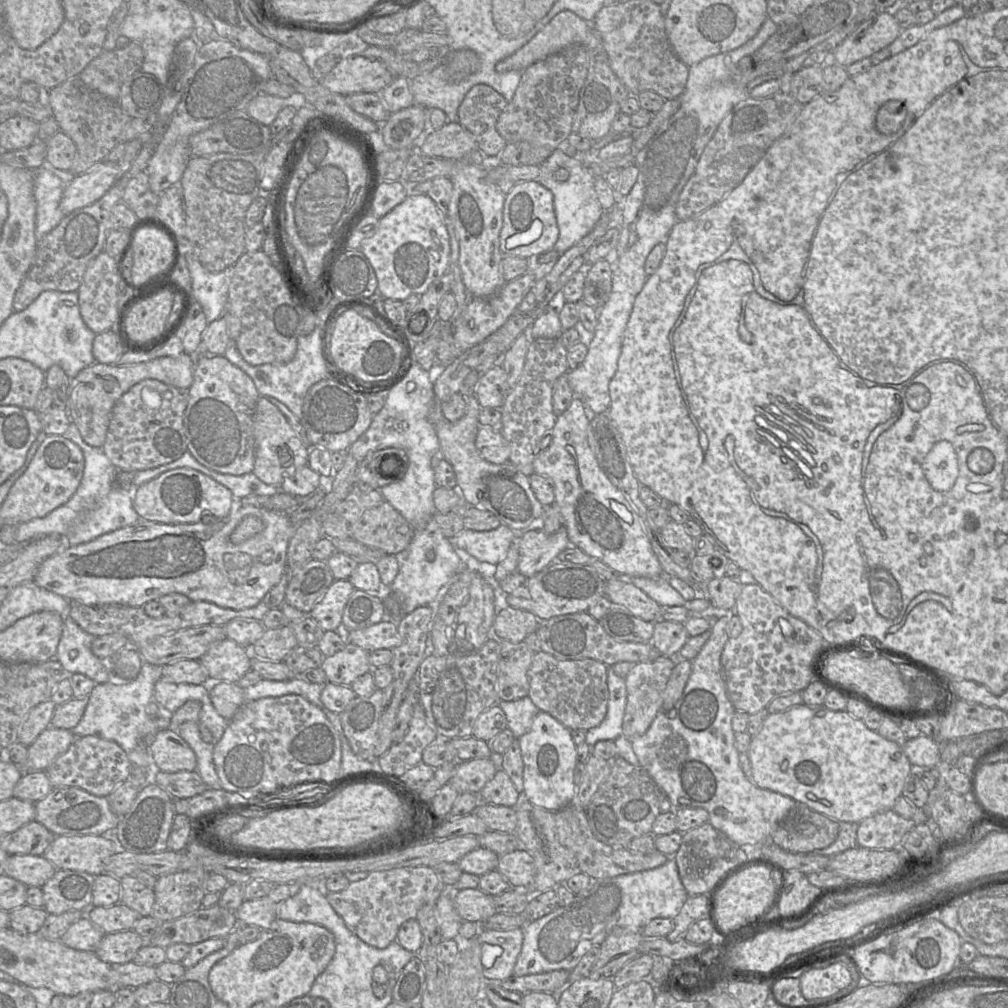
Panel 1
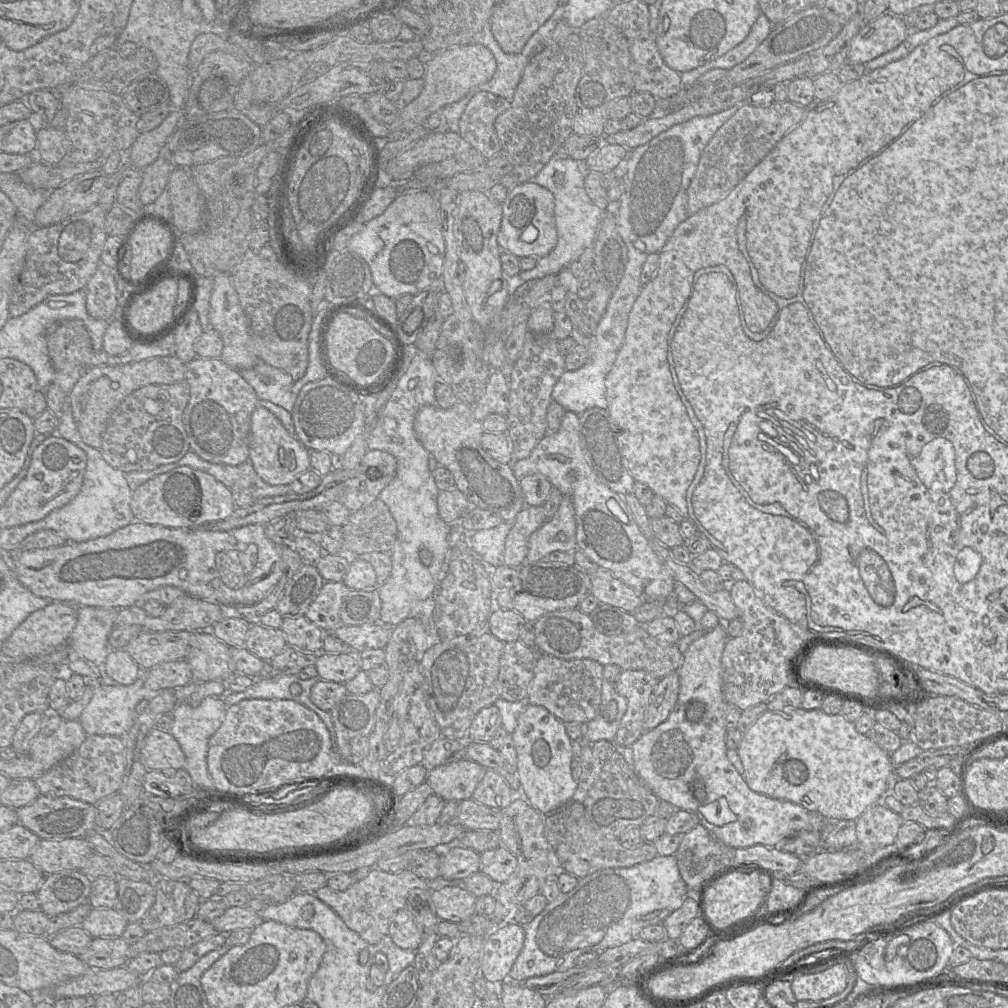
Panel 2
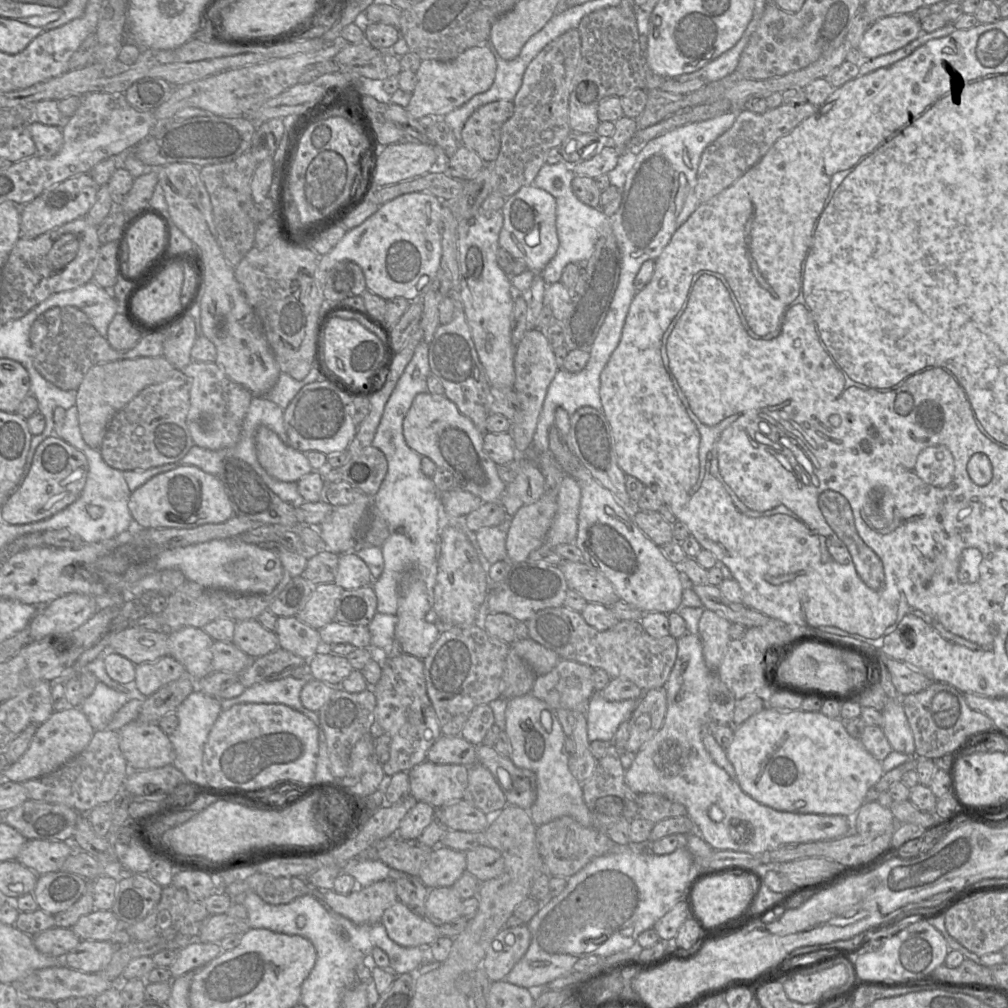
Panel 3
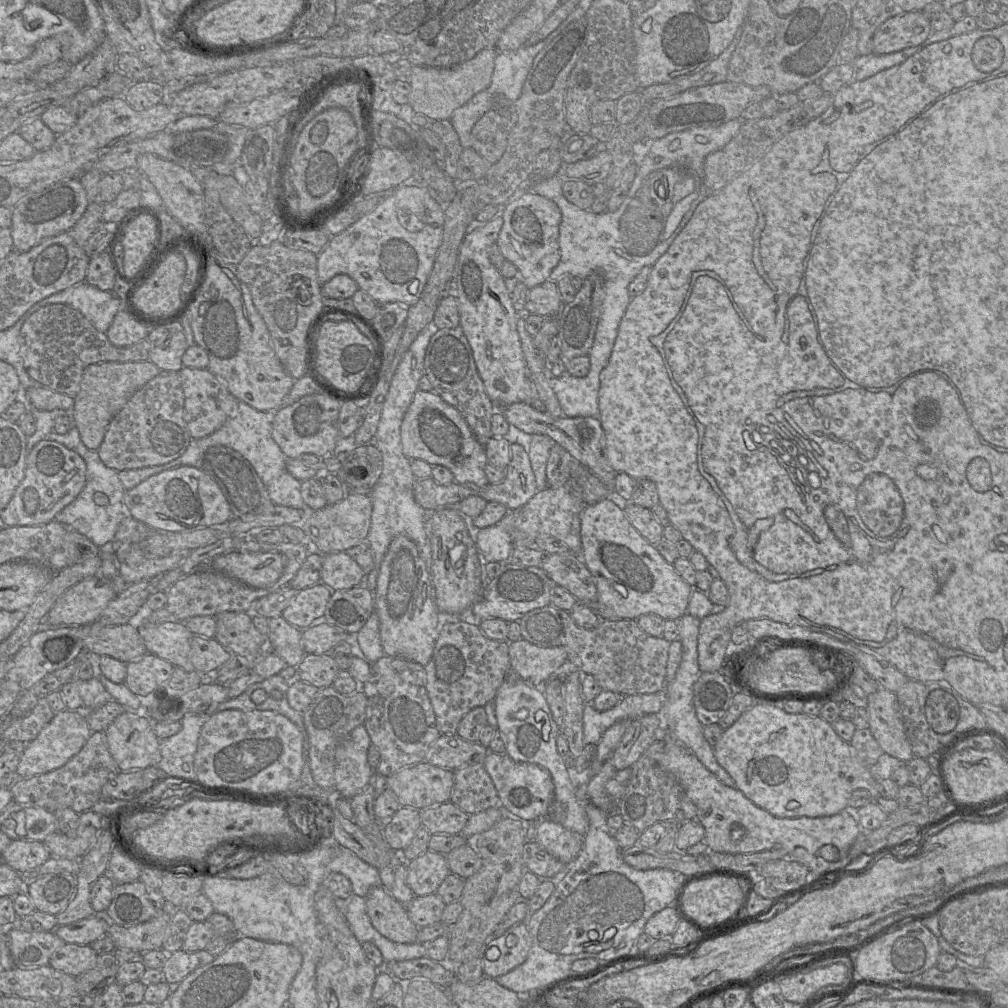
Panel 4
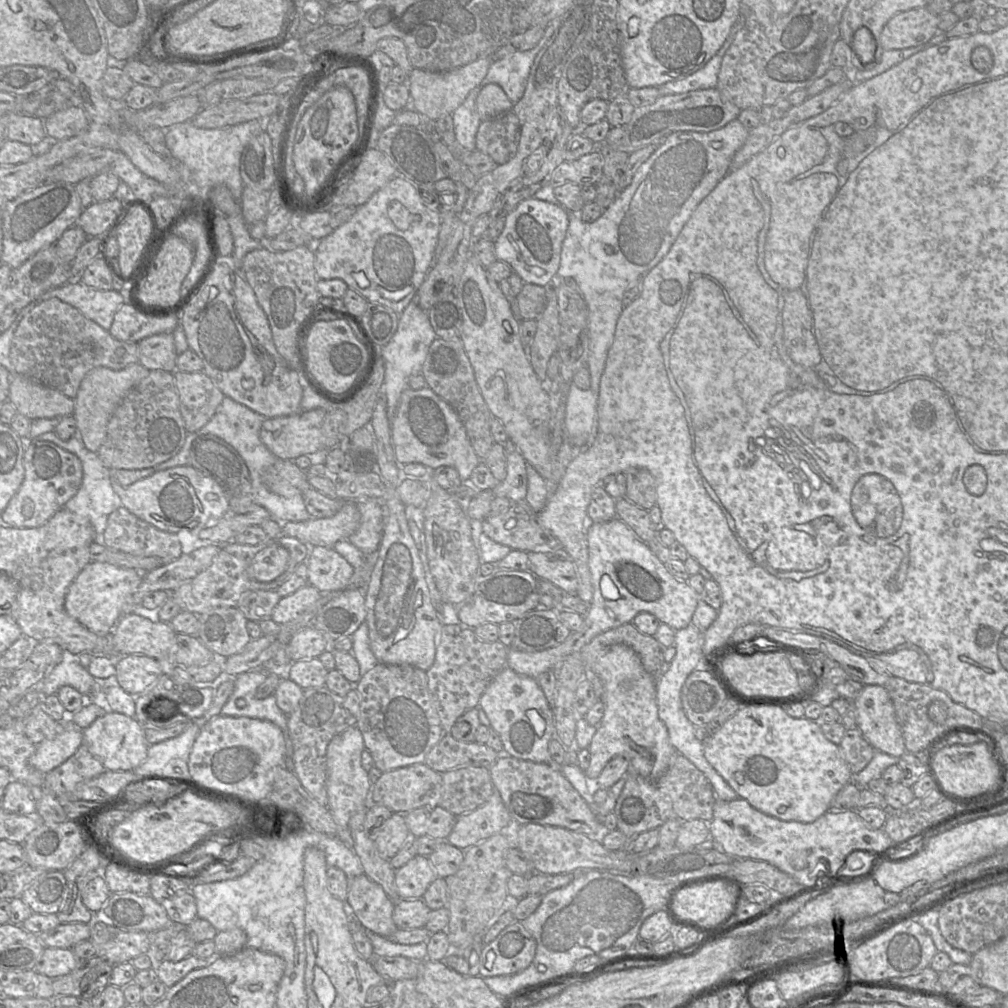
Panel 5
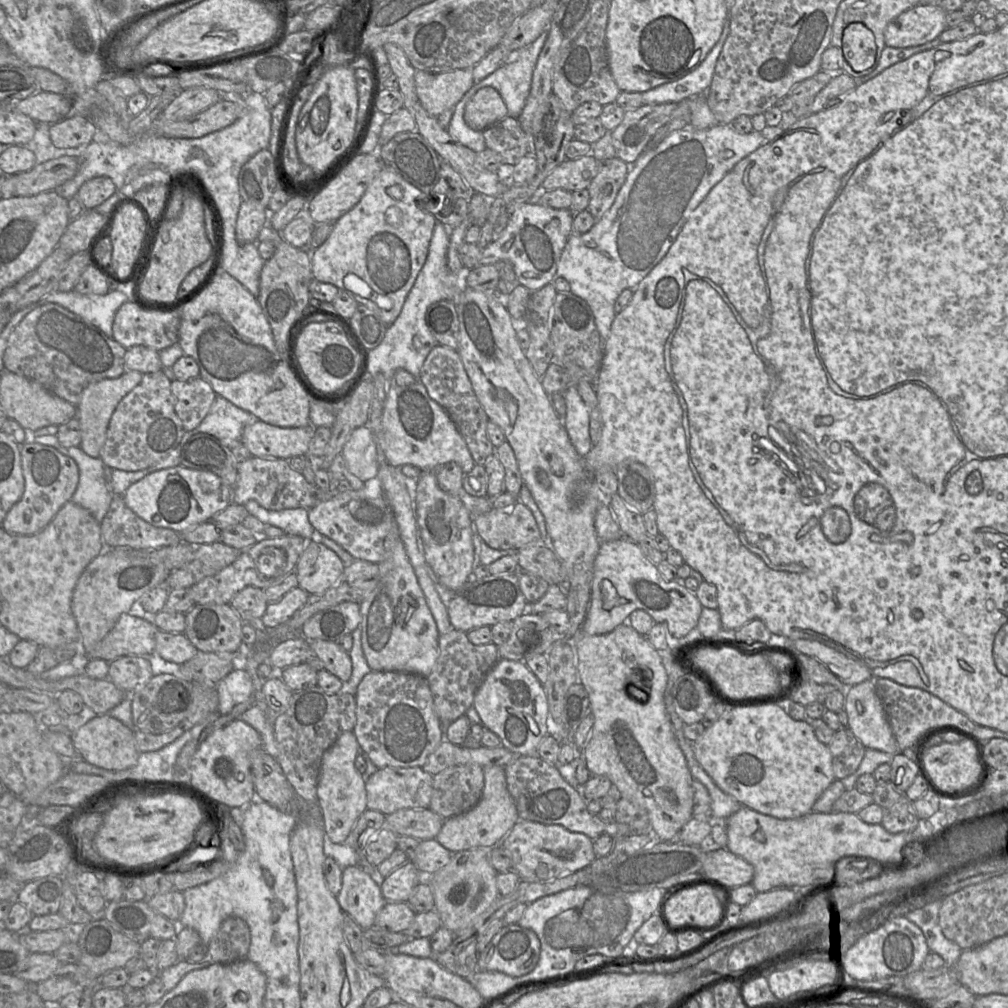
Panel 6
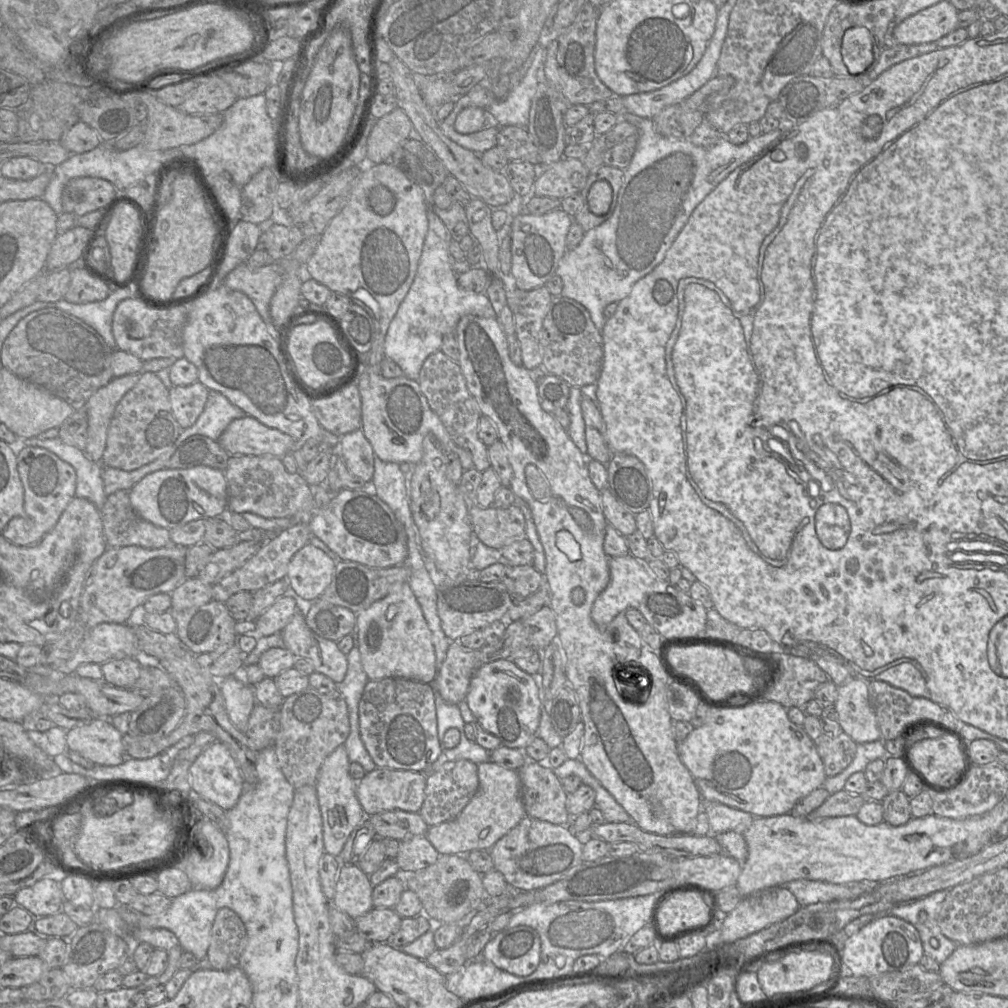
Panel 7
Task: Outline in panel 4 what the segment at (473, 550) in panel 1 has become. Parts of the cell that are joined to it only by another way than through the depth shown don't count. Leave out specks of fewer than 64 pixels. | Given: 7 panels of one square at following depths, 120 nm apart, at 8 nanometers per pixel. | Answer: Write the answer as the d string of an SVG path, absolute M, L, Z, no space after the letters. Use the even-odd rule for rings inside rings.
M499 525L480 529L478 546L486 562L506 562L514 549L512 536Z

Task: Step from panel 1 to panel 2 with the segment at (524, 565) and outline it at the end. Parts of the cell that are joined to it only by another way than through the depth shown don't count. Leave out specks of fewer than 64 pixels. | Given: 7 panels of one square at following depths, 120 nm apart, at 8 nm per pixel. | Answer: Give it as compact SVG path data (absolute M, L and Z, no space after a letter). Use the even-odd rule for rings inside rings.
M563 496L555 515L531 534L526 561L541 561L551 552L576 549L575 509L572 499Z

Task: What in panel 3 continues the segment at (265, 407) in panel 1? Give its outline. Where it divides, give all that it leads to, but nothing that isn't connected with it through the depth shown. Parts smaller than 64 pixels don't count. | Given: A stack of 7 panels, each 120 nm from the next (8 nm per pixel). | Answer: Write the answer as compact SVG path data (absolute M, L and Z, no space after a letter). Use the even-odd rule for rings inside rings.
M260 426L255 434L256 454L260 465L273 478L284 482L297 482L312 472L306 457L266 426Z

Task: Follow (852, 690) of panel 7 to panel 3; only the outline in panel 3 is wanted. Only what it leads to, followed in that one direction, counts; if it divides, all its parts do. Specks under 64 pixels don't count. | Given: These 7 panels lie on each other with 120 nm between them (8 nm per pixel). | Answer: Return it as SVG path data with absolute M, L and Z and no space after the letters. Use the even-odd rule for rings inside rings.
M889 698L881 711L883 715L883 732L894 751L916 756L914 737L904 712L901 698Z

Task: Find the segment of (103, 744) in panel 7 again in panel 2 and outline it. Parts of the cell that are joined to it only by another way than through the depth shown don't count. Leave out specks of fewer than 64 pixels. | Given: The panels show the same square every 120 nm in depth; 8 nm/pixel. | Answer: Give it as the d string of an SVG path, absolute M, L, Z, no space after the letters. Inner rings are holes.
M154 727L146 735L141 762L149 770L178 770L184 768L185 755L170 731Z

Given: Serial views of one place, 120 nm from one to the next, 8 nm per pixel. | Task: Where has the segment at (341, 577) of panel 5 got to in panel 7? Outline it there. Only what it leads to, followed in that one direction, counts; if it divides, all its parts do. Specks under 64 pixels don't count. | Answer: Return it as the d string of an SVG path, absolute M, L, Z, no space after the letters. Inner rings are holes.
M307 543L299 549L289 562L286 580L289 584L289 593L300 601L300 609L305 615L305 607L317 601L330 585L335 571L335 562L321 549Z

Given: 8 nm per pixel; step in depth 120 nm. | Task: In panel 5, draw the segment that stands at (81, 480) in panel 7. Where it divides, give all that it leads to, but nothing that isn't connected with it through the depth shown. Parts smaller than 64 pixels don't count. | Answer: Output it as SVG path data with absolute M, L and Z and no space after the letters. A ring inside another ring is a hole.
M47 432L36 439L52 442L80 459L83 468L82 484L78 492L65 504L64 508L89 520L97 533L97 539L101 539L106 529L109 515L121 506L120 497L115 493L111 485L112 470L103 464L97 453L89 451L78 436L73 436L65 441L60 439L55 432Z

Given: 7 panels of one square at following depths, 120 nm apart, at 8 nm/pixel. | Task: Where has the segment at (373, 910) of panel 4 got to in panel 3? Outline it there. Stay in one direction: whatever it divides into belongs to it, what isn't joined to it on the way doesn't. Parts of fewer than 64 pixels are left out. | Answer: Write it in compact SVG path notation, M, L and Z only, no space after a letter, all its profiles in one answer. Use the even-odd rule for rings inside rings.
M397 900L383 913L381 923L391 940L403 947L429 947L440 936L439 926Z

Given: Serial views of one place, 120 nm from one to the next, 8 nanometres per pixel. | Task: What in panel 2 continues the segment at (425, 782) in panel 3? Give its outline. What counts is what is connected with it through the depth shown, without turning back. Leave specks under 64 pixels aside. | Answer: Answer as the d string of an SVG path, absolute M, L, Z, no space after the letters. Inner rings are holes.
M463 758L430 768L426 782L444 801L460 802L472 798L485 770L477 762Z

